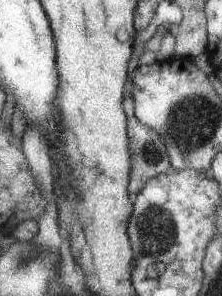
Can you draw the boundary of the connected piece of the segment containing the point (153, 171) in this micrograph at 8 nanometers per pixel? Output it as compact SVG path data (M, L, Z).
M133 88L125 97L124 107L128 114L128 135L132 154L130 194L138 195L153 177L172 170L172 158L161 133L138 120Z

